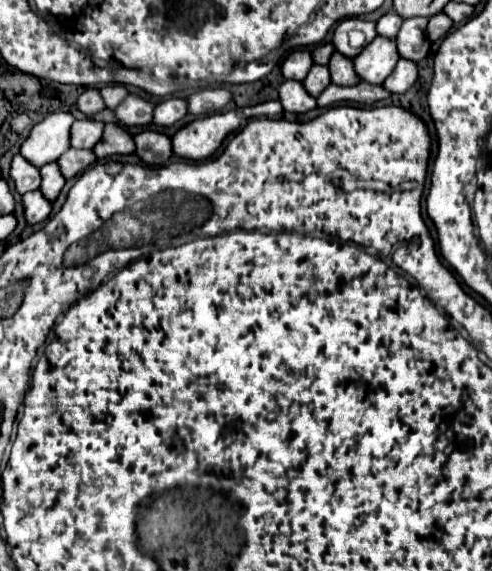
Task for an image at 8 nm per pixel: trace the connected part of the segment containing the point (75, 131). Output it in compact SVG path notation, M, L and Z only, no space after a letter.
M89 119L75 121L69 131L69 143L75 149L91 149L101 139L103 123L95 123Z

